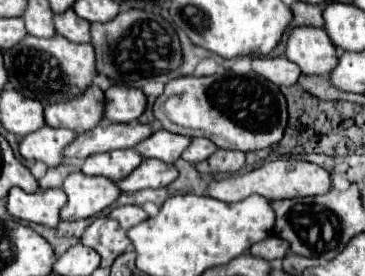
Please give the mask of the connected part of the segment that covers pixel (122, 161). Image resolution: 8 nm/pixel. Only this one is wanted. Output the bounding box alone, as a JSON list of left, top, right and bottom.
[82,148,144,182]

